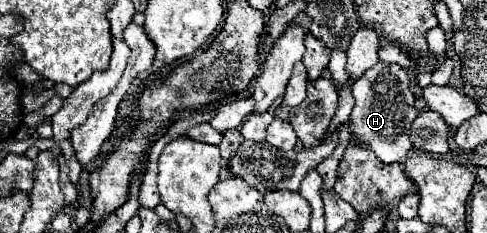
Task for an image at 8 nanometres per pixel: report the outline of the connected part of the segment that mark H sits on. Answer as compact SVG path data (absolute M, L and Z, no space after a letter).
M378 60L370 70L366 70L352 86L352 94L356 98L354 110L350 114L352 136L356 142L366 142L372 152L382 162L400 162L412 148L410 142L410 126L416 118L414 94L408 86L408 76L402 66Z

